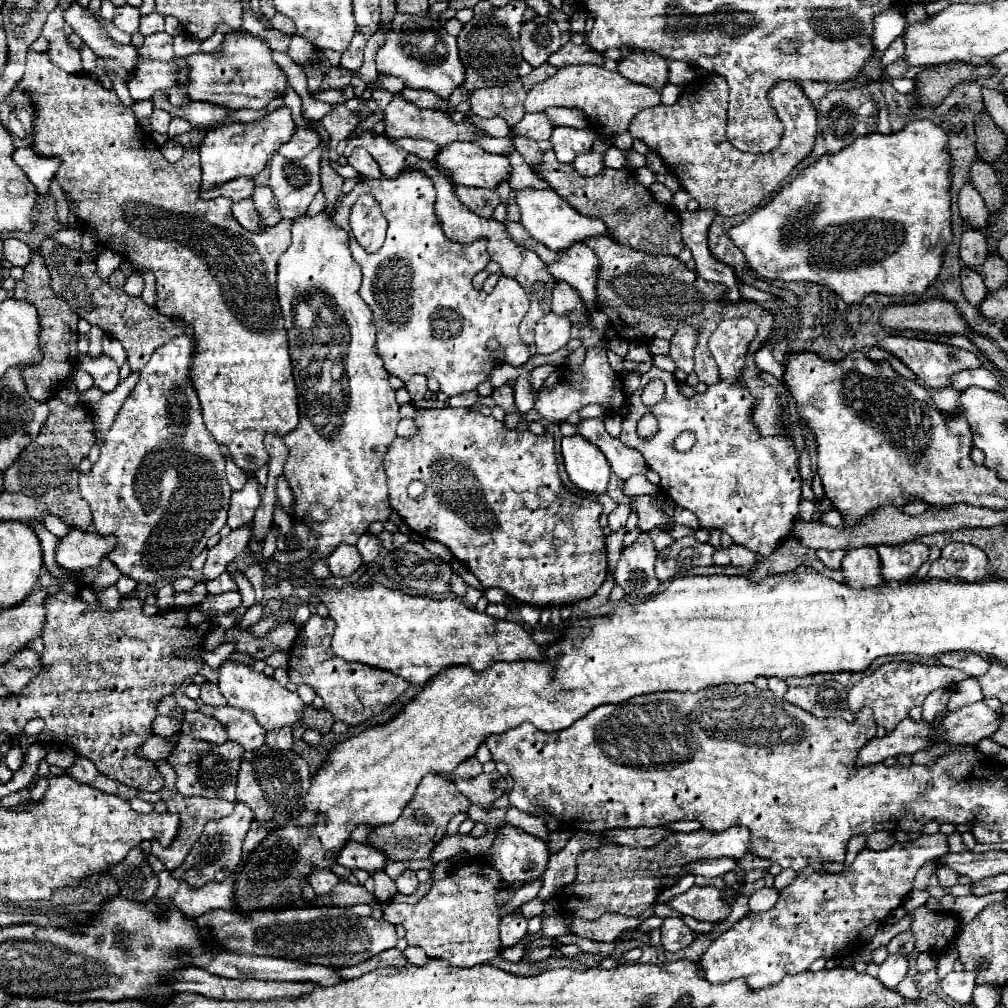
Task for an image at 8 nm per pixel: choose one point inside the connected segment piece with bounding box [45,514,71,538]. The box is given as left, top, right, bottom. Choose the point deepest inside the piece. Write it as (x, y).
(56, 525)

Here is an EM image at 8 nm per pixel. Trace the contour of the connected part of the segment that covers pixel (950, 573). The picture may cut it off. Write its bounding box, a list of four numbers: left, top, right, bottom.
[929,542,987,582]

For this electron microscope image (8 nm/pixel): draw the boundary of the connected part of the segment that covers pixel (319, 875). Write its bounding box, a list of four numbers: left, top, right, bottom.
[309,870,339,894]

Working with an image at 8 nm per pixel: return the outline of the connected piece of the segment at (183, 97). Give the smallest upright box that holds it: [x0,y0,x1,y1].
[169,82,189,106]

